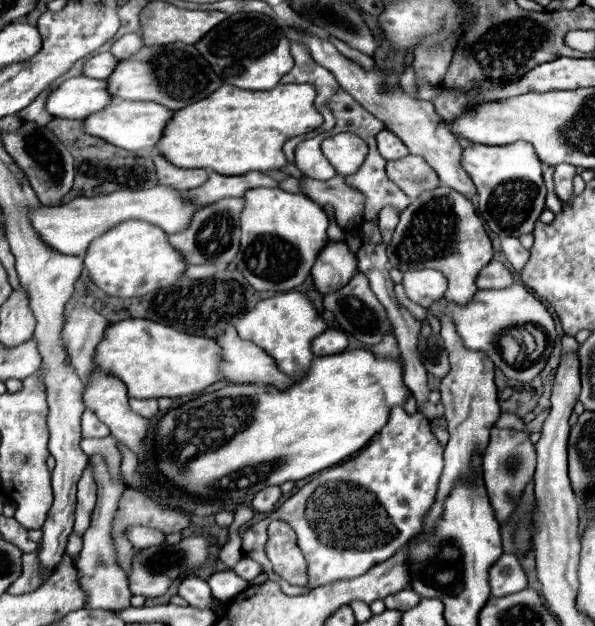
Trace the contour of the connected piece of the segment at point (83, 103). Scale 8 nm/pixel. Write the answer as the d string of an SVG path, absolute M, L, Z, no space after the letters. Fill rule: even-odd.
M76 76L64 80L56 90L50 92L46 110L54 118L84 120L92 112L108 106L108 100L112 100L112 96L108 94L104 80Z

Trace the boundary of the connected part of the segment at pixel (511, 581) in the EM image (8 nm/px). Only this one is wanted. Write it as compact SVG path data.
M502 554L498 562L490 568L490 588L492 596L508 596L524 590L526 574L516 558L516 554Z

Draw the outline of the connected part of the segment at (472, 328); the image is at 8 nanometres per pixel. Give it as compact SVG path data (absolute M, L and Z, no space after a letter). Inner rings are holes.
M512 284L510 288L504 288L504 290L478 290L476 296L472 298L472 302L468 302L466 306L456 306L452 302L446 302L446 300L438 300L438 304L430 306L432 314L438 316L438 314L452 314L454 322L456 322L456 330L458 334L462 336L466 348L470 350L482 350L490 356L490 360L502 370L502 374L510 380L518 380L518 382L532 382L540 372L542 368L546 366L548 362L548 356L552 352L552 346L554 346L554 338L556 338L556 330L554 330L554 318L550 316L548 308L522 284ZM524 324L534 324L534 326L540 326L544 332L546 332L546 348L542 352L542 356L534 356L536 360L524 360L524 362L516 362L514 366L506 364L502 360L502 348L500 348L500 338L506 330L510 328L518 328L518 326L524 326Z

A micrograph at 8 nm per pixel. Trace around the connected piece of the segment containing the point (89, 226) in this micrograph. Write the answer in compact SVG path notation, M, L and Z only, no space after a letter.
M154 186L146 190L116 190L110 194L96 194L96 196L76 196L68 204L60 206L38 206L28 210L28 220L40 240L50 246L52 250L68 256L84 256L88 246L108 232L112 226L124 220L144 220L164 228L166 234L180 232L198 208L188 204L182 196L184 192L168 188L168 186Z

